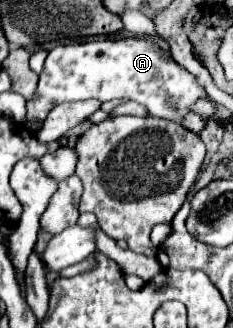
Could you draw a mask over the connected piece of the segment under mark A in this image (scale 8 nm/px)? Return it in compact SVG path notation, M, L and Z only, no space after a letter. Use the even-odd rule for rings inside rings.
M101 38L91 44L83 44L83 42L81 44L59 44L47 54L43 74L39 74L37 98L27 102L27 122L33 118L43 120L47 112L53 108L53 104L71 102L71 100L89 100L89 98L95 98L99 102L115 100L115 98L133 100L145 106L151 118L163 118L163 120L181 124L197 100L207 100L207 92L191 72L185 72L185 68L173 60L173 56L167 50L159 48L155 42L147 38L119 38L119 40Z

